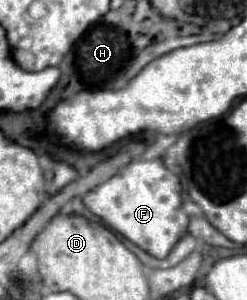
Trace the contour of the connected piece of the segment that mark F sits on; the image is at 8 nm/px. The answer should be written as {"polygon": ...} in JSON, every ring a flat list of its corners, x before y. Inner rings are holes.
{"polygon":[[138,160,114,176,114,184,100,184,84,196,86,208,104,220,104,224,122,234,144,252,166,258,174,244,188,234,188,216,182,210,180,178,160,160]]}

